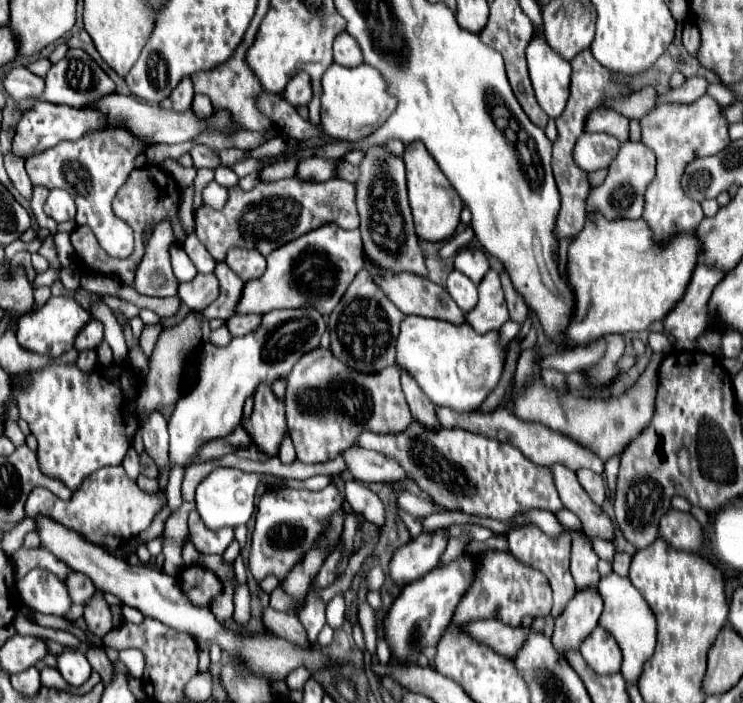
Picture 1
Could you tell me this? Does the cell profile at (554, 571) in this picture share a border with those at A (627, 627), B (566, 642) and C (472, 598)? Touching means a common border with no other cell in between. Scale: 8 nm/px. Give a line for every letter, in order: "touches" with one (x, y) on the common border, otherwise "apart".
A: apart
B: touches (567, 604)
C: touches (541, 572)

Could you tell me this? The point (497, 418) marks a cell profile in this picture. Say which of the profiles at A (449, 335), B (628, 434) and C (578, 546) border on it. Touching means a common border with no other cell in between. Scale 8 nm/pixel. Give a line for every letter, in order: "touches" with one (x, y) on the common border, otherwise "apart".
A: touches (456, 410)
B: touches (561, 434)
C: apart

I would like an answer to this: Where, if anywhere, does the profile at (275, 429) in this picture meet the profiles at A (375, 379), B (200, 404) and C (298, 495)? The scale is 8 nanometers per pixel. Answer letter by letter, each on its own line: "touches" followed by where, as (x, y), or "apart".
A: touches (285, 415)
B: touches (260, 383)
C: apart

